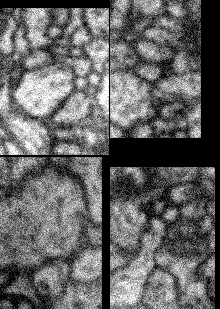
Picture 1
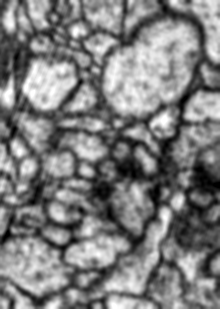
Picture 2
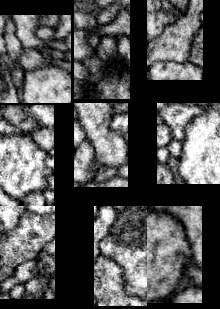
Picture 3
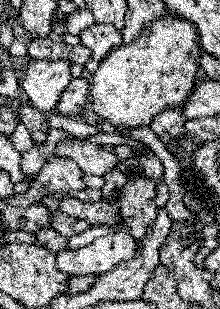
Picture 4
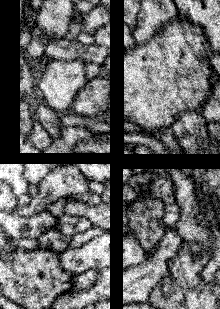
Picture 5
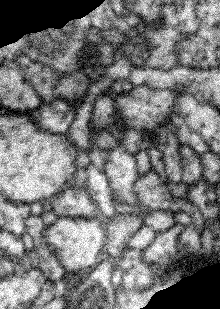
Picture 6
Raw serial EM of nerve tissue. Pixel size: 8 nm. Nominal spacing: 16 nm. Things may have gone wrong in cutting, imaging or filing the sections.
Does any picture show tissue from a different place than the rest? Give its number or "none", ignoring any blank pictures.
none

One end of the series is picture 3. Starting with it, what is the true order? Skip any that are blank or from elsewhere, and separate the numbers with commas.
3, 1, 2, 6, 4, 5

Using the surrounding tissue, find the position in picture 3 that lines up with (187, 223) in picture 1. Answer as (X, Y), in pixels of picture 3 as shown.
(137, 210)

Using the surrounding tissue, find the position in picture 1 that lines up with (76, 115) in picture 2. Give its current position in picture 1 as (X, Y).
(67, 126)

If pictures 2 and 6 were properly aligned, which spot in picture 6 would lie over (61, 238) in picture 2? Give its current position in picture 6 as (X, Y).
(212, 160)

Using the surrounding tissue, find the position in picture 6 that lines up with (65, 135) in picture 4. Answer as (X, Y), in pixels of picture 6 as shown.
(114, 196)

